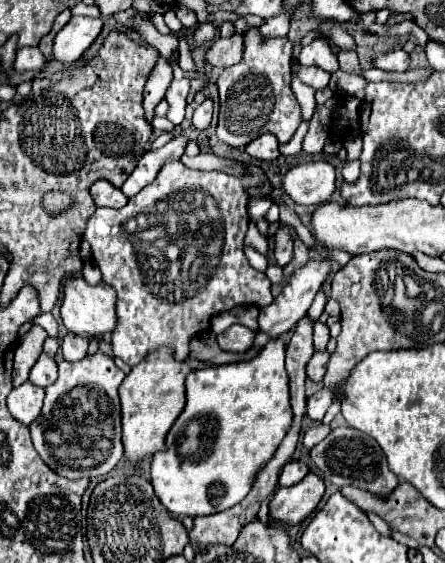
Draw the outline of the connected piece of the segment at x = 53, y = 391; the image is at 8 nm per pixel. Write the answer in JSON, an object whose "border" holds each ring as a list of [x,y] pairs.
{"border":[[[103,352],[79,362],[61,362],[59,378],[45,388],[41,418],[29,426],[33,446],[45,464],[65,478],[95,478],[115,468],[123,458],[121,410],[117,388],[125,374]]]}

